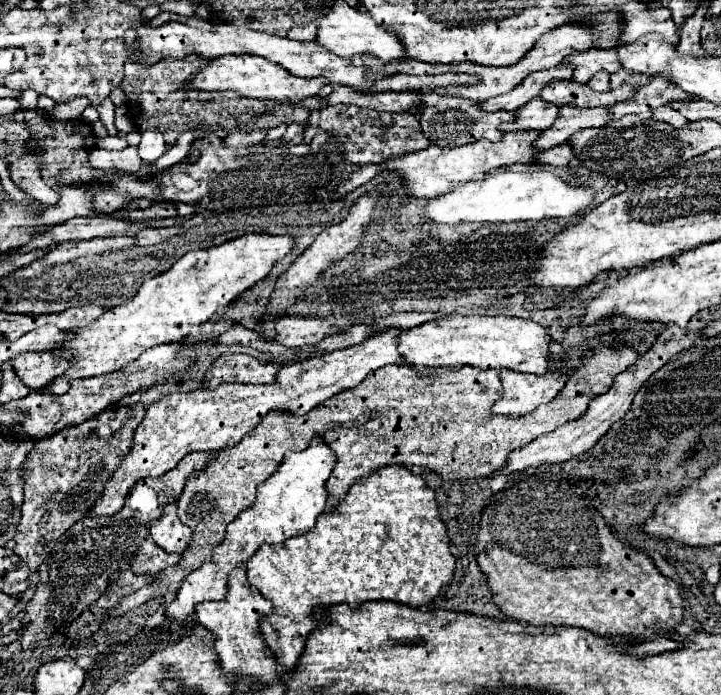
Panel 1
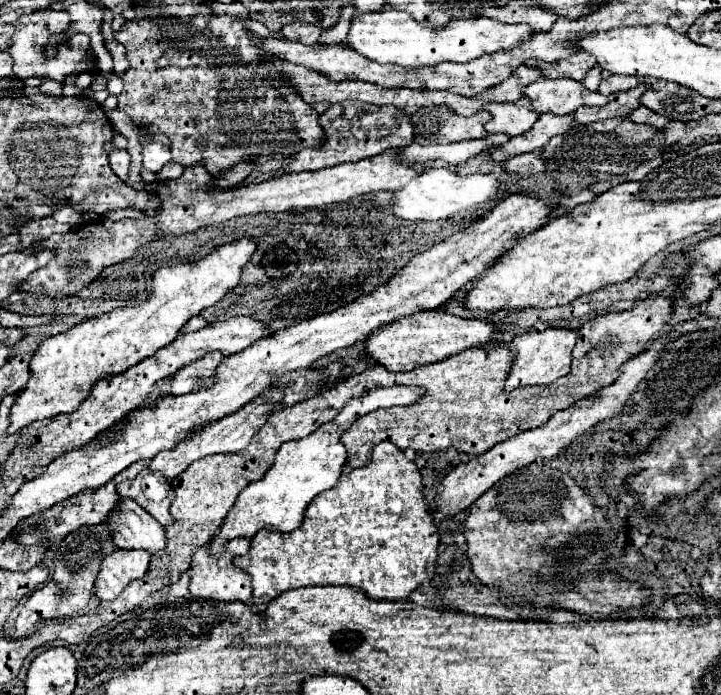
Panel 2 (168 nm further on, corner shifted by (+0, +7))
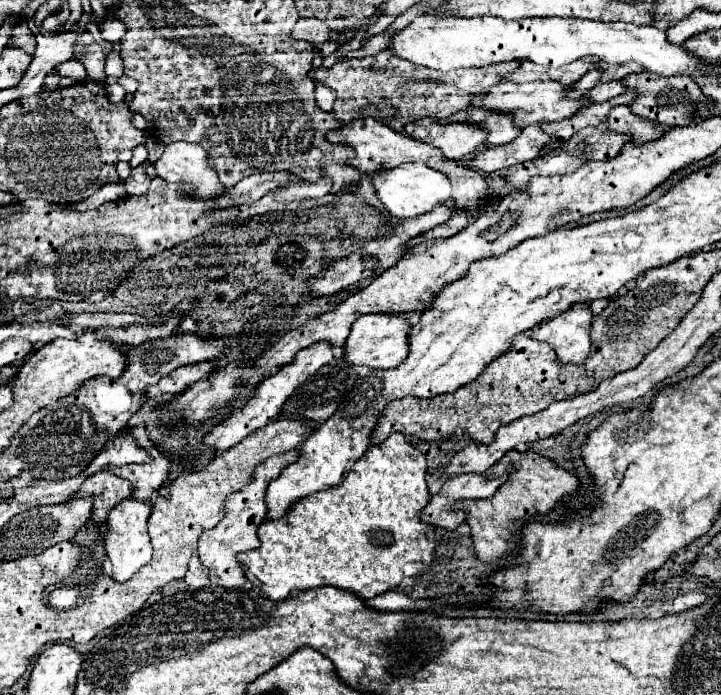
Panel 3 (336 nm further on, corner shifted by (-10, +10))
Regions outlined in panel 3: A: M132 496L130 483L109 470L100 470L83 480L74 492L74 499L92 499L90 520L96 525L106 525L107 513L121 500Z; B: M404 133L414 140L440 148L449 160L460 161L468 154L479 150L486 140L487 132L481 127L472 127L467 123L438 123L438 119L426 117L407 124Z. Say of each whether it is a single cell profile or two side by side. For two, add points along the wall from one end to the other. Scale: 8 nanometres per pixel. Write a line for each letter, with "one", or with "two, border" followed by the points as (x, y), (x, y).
A: one
B: one

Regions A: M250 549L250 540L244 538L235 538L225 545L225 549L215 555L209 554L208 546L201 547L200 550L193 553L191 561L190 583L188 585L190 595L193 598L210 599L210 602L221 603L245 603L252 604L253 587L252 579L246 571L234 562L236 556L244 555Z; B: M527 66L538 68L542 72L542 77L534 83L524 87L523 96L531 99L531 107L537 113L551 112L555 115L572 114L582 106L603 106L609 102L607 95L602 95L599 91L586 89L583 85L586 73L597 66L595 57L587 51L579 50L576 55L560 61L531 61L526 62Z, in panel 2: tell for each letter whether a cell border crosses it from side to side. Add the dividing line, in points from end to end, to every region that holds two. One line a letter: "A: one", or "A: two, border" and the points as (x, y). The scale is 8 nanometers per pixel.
A: one
B: two, border (542, 76), (550, 78), (568, 77), (581, 82)

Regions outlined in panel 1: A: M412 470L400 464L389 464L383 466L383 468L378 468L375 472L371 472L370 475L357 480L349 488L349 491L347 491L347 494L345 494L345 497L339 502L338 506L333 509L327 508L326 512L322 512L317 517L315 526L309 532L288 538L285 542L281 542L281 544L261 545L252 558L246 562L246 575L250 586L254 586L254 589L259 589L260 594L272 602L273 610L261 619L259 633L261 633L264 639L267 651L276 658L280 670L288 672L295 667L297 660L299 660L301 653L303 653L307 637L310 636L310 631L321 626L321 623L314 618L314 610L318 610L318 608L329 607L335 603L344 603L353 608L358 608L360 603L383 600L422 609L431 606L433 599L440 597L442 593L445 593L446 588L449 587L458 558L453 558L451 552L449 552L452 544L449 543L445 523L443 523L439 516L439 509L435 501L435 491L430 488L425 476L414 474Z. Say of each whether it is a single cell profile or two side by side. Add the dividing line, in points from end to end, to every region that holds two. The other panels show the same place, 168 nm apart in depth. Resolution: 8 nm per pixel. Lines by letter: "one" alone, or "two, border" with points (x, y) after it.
A: one

